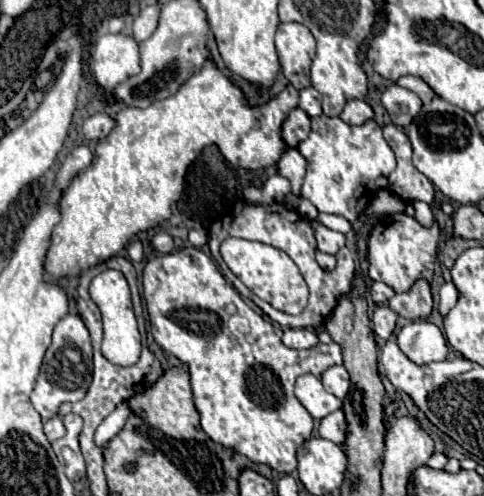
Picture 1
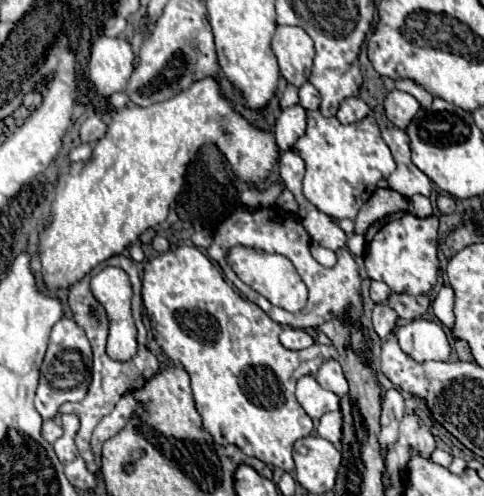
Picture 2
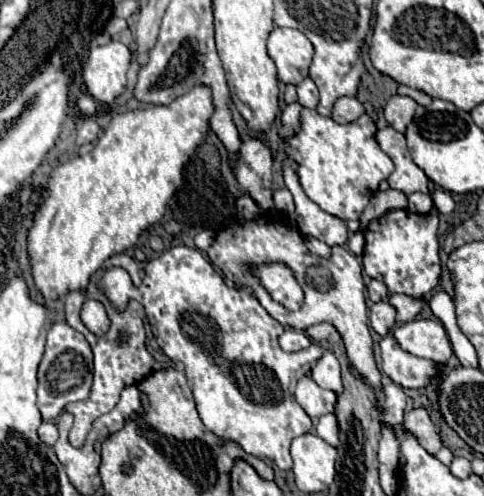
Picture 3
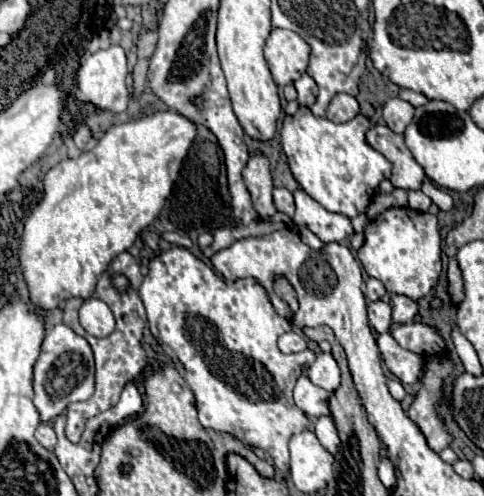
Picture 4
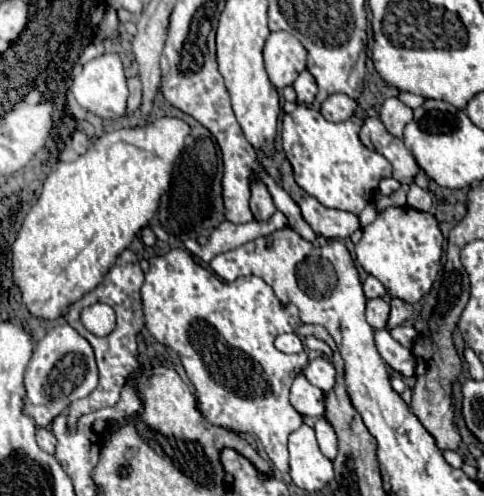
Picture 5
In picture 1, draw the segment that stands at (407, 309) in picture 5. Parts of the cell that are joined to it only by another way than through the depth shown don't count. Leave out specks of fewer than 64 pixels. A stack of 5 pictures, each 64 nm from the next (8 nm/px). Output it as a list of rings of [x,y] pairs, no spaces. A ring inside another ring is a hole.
[[[418,280],[408,292],[394,294],[392,300],[388,300],[388,306],[396,314],[400,314],[402,318],[408,318],[408,320],[428,318],[432,312],[432,306],[434,306],[430,284],[426,280]]]

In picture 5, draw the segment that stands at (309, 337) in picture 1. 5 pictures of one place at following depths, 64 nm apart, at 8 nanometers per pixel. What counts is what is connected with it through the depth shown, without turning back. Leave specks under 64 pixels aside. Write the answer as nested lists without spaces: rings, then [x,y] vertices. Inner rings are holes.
[[[280,334],[274,342],[274,346],[284,352],[284,354],[296,354],[296,352],[302,352],[304,350],[304,344],[302,340],[298,338],[298,334]]]

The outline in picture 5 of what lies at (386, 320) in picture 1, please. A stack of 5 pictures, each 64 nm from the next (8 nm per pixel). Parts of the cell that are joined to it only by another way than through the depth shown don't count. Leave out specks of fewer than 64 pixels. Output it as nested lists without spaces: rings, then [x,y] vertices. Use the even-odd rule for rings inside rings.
[[[372,298],[366,302],[366,320],[374,330],[386,328],[386,320],[390,314],[390,306],[382,298]]]

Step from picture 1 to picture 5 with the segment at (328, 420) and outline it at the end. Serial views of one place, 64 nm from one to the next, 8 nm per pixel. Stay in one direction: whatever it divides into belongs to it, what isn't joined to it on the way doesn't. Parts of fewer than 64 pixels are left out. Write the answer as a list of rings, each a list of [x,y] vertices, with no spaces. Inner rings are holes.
[[[318,418],[314,424],[314,430],[316,430],[316,438],[318,438],[318,446],[320,446],[322,454],[326,458],[334,460],[338,454],[338,440],[336,440],[334,428],[324,418]]]

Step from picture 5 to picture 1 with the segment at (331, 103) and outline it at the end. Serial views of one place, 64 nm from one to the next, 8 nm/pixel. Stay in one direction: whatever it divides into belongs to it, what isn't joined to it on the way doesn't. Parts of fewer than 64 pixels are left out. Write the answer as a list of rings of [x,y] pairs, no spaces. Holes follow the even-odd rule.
[[[348,100],[344,110],[342,110],[342,114],[340,114],[340,118],[346,124],[364,124],[372,116],[374,116],[374,112],[364,100]]]

